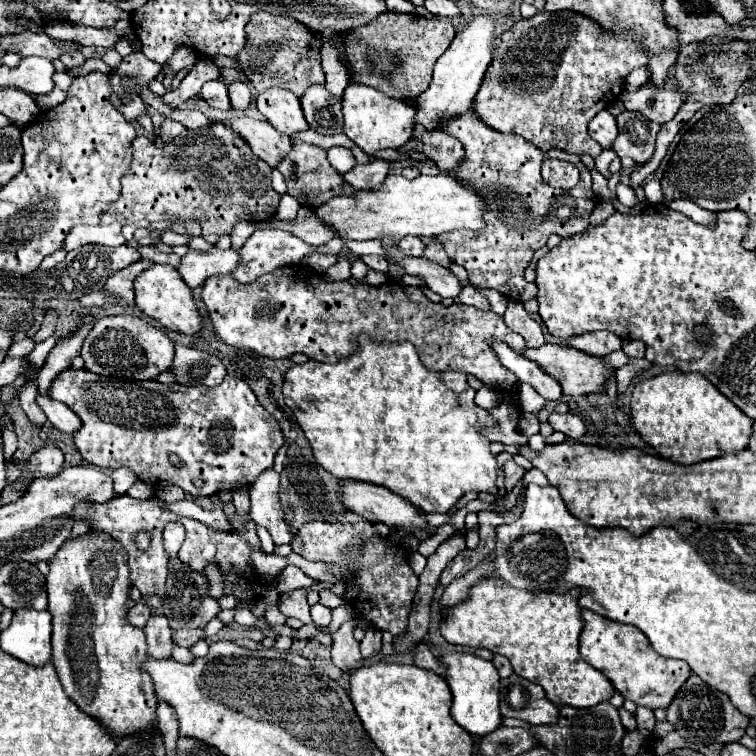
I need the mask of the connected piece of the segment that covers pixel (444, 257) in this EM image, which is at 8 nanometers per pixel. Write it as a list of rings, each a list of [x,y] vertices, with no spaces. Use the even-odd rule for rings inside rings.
[[[432,238],[432,240],[430,240],[430,244],[426,246],[426,250],[424,250],[424,254],[422,254],[422,256],[424,256],[424,258],[428,258],[428,260],[432,260],[432,262],[442,264],[444,268],[448,268],[448,266],[452,264],[452,260],[448,258],[448,254],[446,254],[446,250],[444,250],[442,242],[440,242],[440,240],[436,240],[436,238]]]

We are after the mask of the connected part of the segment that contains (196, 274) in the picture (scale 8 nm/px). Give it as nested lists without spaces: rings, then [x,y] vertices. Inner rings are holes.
[[[214,246],[210,252],[188,250],[188,254],[182,258],[178,272],[190,288],[196,288],[212,274],[234,272],[238,264],[240,264],[240,252],[236,248],[220,250]]]

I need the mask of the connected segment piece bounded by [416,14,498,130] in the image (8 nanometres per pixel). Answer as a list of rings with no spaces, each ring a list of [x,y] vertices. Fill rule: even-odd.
[[[476,14],[472,16],[470,24],[462,28],[456,38],[452,40],[450,48],[438,58],[434,66],[434,78],[418,96],[418,112],[416,112],[416,124],[424,124],[428,130],[438,128],[438,120],[446,120],[450,116],[460,116],[472,106],[472,100],[484,80],[484,74],[488,66],[492,64],[492,52],[494,52],[494,40],[498,22],[490,14]]]

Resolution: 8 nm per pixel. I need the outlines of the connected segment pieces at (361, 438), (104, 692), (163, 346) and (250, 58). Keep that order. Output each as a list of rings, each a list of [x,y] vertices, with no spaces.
[[[360,336],[360,348],[348,360],[340,360],[338,364],[324,364],[324,362],[308,360],[306,364],[292,366],[286,372],[286,376],[284,376],[282,394],[284,394],[286,406],[294,410],[296,420],[298,420],[300,428],[304,430],[304,434],[308,438],[316,462],[324,470],[328,470],[334,478],[338,478],[338,480],[360,480],[360,482],[370,482],[370,484],[376,484],[376,486],[384,486],[384,488],[392,490],[394,494],[406,498],[408,502],[412,502],[416,508],[420,508],[426,514],[430,514],[430,512],[450,512],[456,506],[456,502],[464,494],[468,494],[468,492],[498,494],[496,478],[498,478],[500,468],[498,468],[496,456],[490,452],[488,438],[480,432],[480,428],[496,426],[496,418],[488,410],[476,406],[476,402],[474,402],[476,390],[468,384],[464,372],[432,372],[432,370],[424,368],[424,364],[420,362],[414,346],[408,344],[408,342],[400,342],[400,344],[374,344],[374,342],[366,340],[366,336]]]
[[[86,532],[82,536],[70,536],[64,540],[64,544],[56,550],[54,558],[48,560],[50,566],[50,574],[46,576],[46,592],[48,592],[48,610],[52,612],[52,664],[56,666],[58,678],[64,686],[64,692],[90,716],[100,718],[100,722],[118,738],[126,736],[128,732],[138,732],[138,728],[148,728],[148,724],[156,724],[156,708],[158,708],[158,700],[154,696],[154,686],[152,680],[146,672],[140,672],[140,664],[146,660],[146,638],[144,638],[144,630],[136,628],[128,622],[128,602],[130,602],[130,568],[128,568],[128,552],[124,550],[122,544],[118,544],[112,536],[108,536],[106,532]]]
[[[106,316],[100,318],[90,334],[84,338],[82,352],[84,368],[100,376],[114,376],[124,380],[152,380],[172,368],[174,342],[158,328],[146,324],[136,316]]]
[[[256,12],[254,20],[246,24],[246,40],[248,50],[244,50],[238,60],[244,66],[246,78],[252,86],[262,92],[264,88],[286,88],[296,96],[302,96],[308,84],[322,84],[322,68],[320,68],[320,34],[312,32],[290,18],[272,16],[268,12]]]

